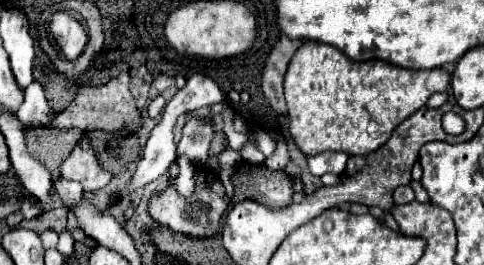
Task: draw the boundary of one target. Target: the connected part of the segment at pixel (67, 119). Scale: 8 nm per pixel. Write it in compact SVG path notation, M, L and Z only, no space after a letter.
M120 72L106 86L94 86L92 88L92 86L80 84L74 100L62 112L58 112L56 118L50 124L46 124L46 128L60 128L60 130L78 128L82 132L86 132L86 130L104 130L104 132L112 134L108 138L108 152L110 152L112 158L118 158L120 156L118 150L122 146L122 140L132 136L134 132L138 132L142 128L142 124L144 124L142 114L136 108L136 102L134 102L134 98L130 94L128 82L130 82L130 74Z

